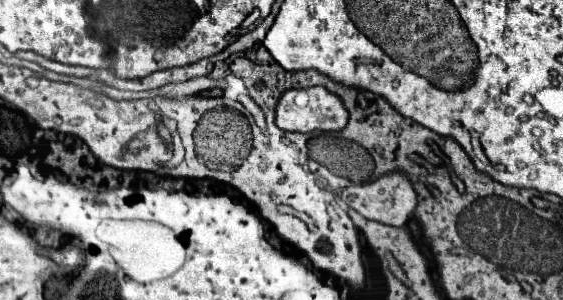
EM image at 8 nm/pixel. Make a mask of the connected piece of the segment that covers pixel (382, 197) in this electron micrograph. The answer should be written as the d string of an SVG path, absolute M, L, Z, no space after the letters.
M391 172L391 174L385 174L381 176L379 180L375 182L369 182L369 184L353 184L353 186L347 186L343 192L341 192L341 200L357 210L361 216L365 216L367 220L373 220L373 222L381 222L381 224L387 224L387 226L405 226L417 206L417 194L411 186L411 182L407 180L405 174L401 172Z

